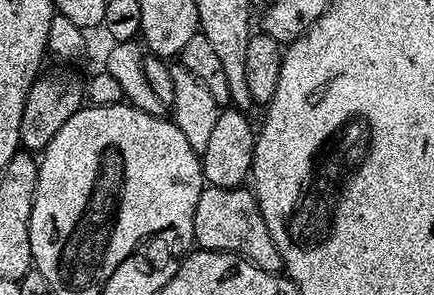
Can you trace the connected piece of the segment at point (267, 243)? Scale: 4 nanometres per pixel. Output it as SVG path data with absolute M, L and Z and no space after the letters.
M203 187L200 202L196 202L194 215L194 242L207 252L235 252L251 260L260 270L281 273L283 271L280 250L264 226L264 214L260 214L258 199L249 187L211 188Z

